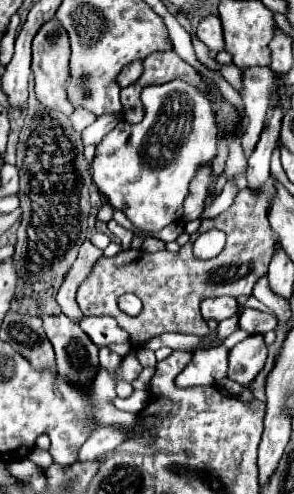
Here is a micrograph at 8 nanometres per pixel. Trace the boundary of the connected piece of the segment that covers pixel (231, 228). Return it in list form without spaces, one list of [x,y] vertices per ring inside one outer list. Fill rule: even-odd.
[[[269,183],[265,189],[243,189],[237,193],[233,205],[213,219],[201,221],[199,229],[190,235],[189,243],[181,247],[179,253],[159,251],[145,253],[139,249],[121,251],[115,257],[101,257],[89,279],[77,291],[77,303],[83,315],[111,315],[117,319],[133,341],[133,347],[139,347],[147,339],[175,331],[175,333],[193,333],[207,335],[209,327],[199,313],[199,303],[207,297],[221,295],[251,295],[255,283],[267,275],[269,261],[277,253],[277,239],[269,225],[269,201],[273,201],[275,187]],[[207,229],[221,229],[227,235],[225,249],[215,259],[197,259],[193,255],[193,243]],[[123,293],[135,293],[141,299],[143,308],[139,315],[131,317],[123,313],[117,305],[117,299]]]

